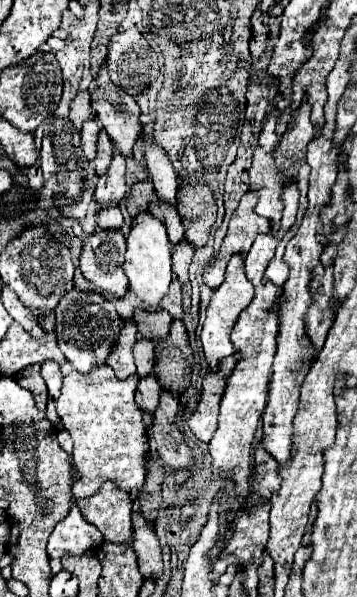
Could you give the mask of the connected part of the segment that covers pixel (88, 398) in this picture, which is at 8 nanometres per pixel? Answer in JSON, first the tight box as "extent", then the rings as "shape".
{"extent":[57,364,147,500],"shape":[[[107,364],[93,366],[87,376],[77,370],[65,376],[61,396],[57,400],[57,414],[75,444],[73,462],[79,476],[79,480],[73,482],[75,500],[91,498],[105,480],[117,480],[127,492],[143,486],[147,432],[143,426],[143,412],[133,400],[137,382],[137,374],[127,380],[117,380],[113,368]]]}

